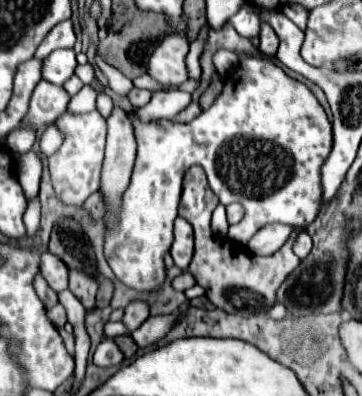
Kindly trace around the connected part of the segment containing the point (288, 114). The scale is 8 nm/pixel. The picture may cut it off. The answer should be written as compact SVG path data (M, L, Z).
M244 58L236 66L238 70L232 73L234 75L229 78L230 82L224 84L212 106L202 111L192 122L158 120L142 124L136 120L138 158L130 186L126 190L124 224L116 226L116 232L108 234L108 240L104 242L104 256L114 276L126 288L132 288L140 294L150 294L164 286L164 256L174 240L174 218L178 216L183 177L190 166L204 168L209 186L218 196L220 204L240 202L244 206L244 226L230 226L228 230L228 238L238 244L246 244L256 234L256 230L266 224L280 222L290 226L308 226L314 222L320 210L320 166L332 148L332 124L324 108L305 84L286 76L278 66L266 60Z

